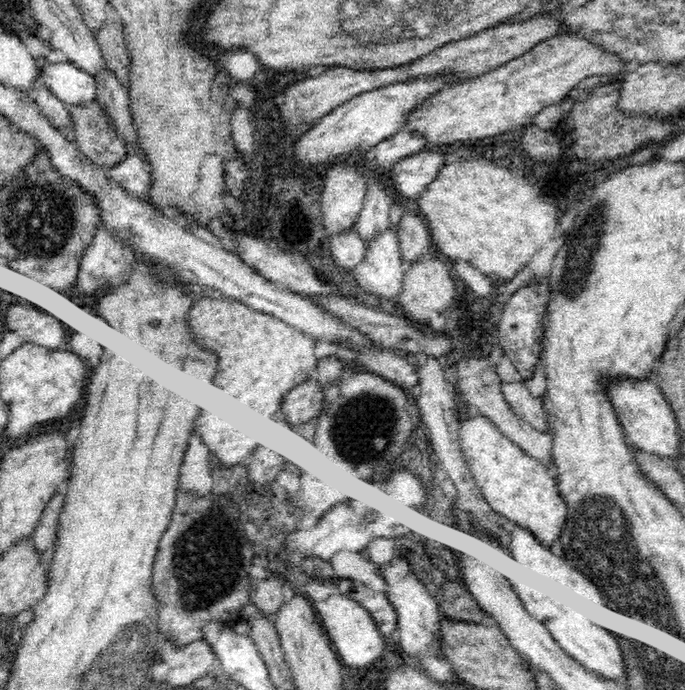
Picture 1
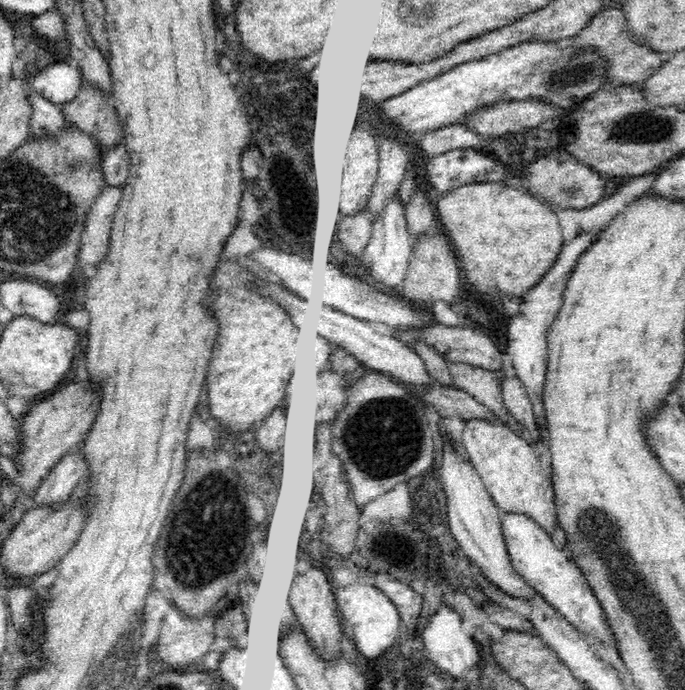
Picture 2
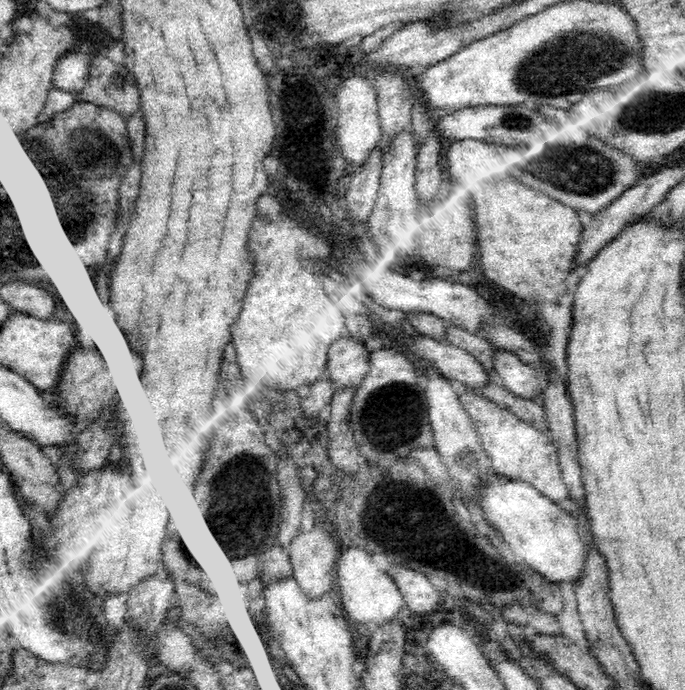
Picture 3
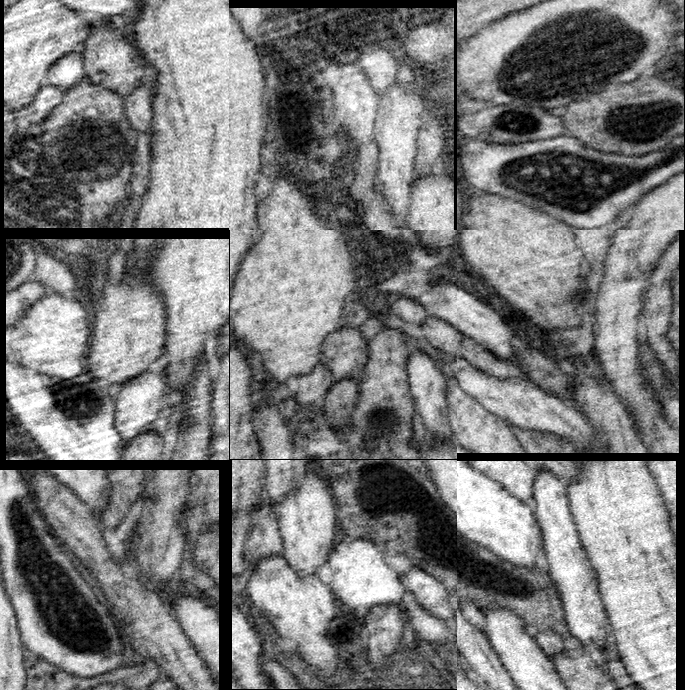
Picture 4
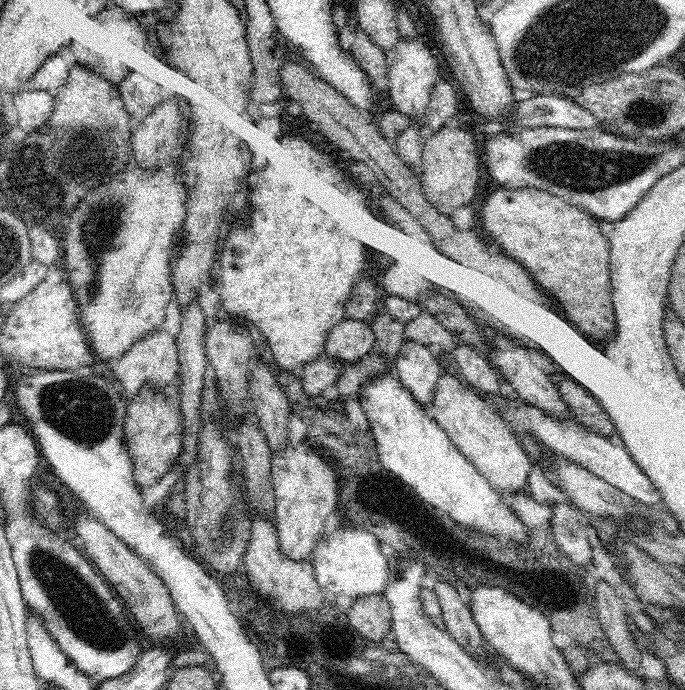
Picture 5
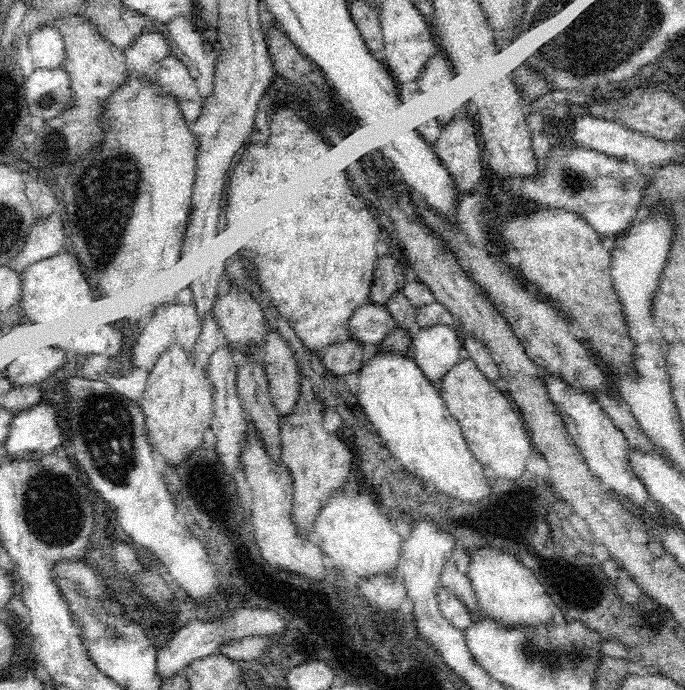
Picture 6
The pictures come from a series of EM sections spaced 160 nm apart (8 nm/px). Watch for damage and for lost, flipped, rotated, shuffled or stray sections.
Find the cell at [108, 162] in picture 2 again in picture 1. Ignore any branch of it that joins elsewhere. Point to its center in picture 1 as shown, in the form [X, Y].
[133, 176]

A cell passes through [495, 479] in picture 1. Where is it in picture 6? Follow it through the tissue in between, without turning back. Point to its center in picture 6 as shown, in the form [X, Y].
[494, 432]

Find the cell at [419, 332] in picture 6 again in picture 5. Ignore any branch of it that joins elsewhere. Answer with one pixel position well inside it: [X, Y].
[416, 366]

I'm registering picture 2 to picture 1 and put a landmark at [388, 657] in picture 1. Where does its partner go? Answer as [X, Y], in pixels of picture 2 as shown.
[404, 654]

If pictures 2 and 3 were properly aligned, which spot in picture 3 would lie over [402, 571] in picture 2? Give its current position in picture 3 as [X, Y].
[398, 561]

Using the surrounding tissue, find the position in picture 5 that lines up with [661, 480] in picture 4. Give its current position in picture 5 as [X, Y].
[664, 489]

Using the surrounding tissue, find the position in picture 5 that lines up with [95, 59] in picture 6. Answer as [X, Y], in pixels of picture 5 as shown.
[92, 74]

